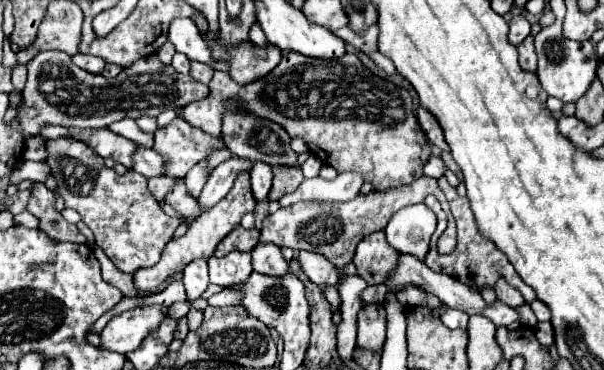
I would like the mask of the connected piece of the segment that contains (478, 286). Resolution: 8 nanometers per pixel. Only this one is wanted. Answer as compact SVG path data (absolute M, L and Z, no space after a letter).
M445 177L439 179L439 185L441 185L441 191L445 193L445 197L447 197L447 201L449 201L449 205L451 205L451 213L453 213L453 217L455 217L455 221L457 221L457 247L455 247L453 253L441 255L441 259L427 259L425 263L427 263L433 271L437 271L437 273L445 273L445 275L451 275L451 277L455 277L455 279L459 279L459 281L465 281L473 291L481 291L483 285L493 287L499 277L505 277L507 283L513 285L515 289L519 289L525 299L535 299L533 289L529 289L529 287L521 281L521 277L517 275L517 271L513 269L513 265L509 263L509 259L495 247L495 243L493 243L491 239L485 239L485 237L479 233L477 223L475 223L475 215L473 215L473 211L471 211L471 207L469 207L469 199L467 199L467 197L459 197L459 195L457 195L457 189L451 187Z

